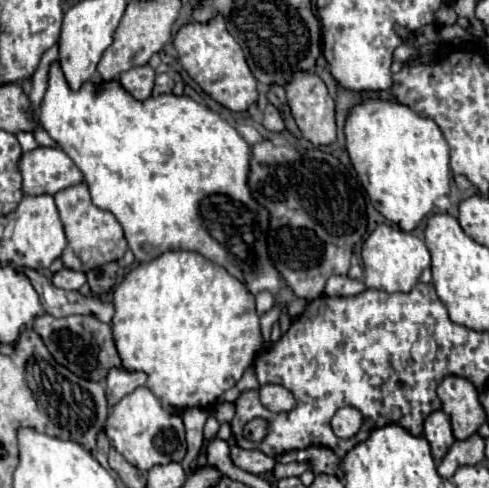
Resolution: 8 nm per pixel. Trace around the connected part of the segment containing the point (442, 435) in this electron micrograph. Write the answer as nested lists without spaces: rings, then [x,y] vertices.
[[[436,410],[426,418],[424,438],[430,442],[434,462],[440,464],[442,458],[448,454],[450,446],[456,442],[454,434],[452,434],[452,428],[450,428],[450,418],[442,410]]]

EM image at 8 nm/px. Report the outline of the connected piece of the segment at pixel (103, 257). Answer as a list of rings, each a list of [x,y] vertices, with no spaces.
[[[84,182],[60,190],[58,194],[54,194],[54,200],[60,210],[60,218],[62,218],[62,224],[66,230],[66,238],[68,238],[68,246],[62,252],[62,262],[66,268],[72,268],[78,272],[88,272],[90,268],[94,268],[98,264],[120,260],[124,256],[124,252],[128,250],[128,244],[124,238],[122,226],[118,224],[118,220],[114,218],[112,212],[100,210],[98,206],[92,204],[88,186]]]

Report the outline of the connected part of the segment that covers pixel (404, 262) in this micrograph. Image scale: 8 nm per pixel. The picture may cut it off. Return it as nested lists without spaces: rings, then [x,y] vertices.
[[[380,224],[364,242],[362,260],[364,260],[366,288],[376,288],[396,294],[396,292],[410,292],[418,284],[422,270],[430,266],[430,252],[426,244],[414,234],[402,232],[398,226]]]

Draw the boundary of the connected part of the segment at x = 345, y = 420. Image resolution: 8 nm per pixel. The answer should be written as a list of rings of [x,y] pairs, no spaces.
[[[340,408],[332,418],[332,430],[338,438],[352,438],[364,422],[364,416],[356,408]]]

